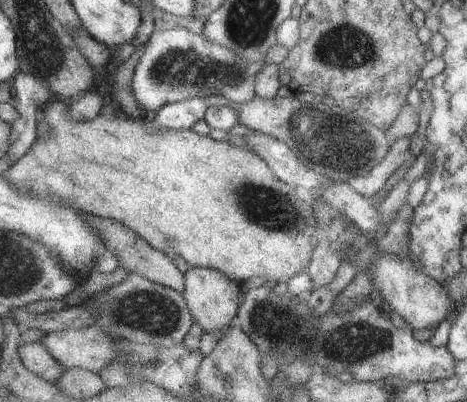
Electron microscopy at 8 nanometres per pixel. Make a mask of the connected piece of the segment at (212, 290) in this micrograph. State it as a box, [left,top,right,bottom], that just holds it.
[181,267,242,333]

